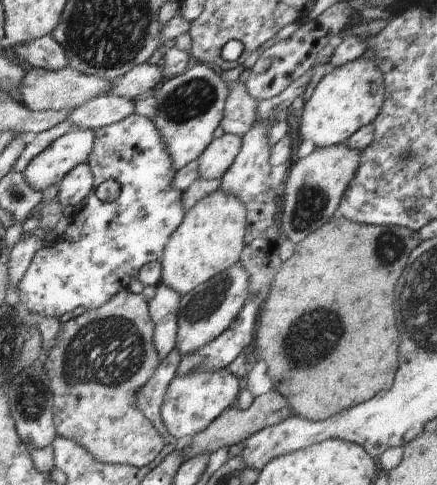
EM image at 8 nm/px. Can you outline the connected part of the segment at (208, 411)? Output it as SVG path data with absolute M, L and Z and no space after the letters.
M227 368L216 372L191 372L189 375L174 377L163 397L160 411L163 425L182 443L190 436L207 429L207 426L233 403L233 399L237 398L241 391L239 378L231 374Z

